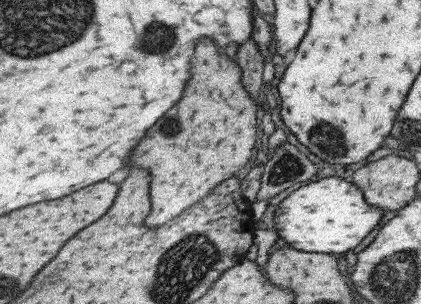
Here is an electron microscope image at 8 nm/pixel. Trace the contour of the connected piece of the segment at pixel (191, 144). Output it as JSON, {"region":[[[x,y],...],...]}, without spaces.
{"region":[[[201,38],[199,44],[195,45],[191,71],[193,73],[191,79],[185,83],[183,97],[179,99],[175,109],[171,109],[171,113],[167,113],[167,117],[163,117],[159,125],[155,125],[151,133],[147,133],[143,145],[135,149],[135,157],[131,163],[137,167],[147,167],[153,173],[153,185],[151,185],[153,213],[151,217],[147,217],[147,225],[151,227],[159,227],[175,219],[195,201],[205,197],[209,189],[213,189],[217,183],[235,175],[249,161],[251,149],[255,145],[257,125],[255,125],[253,99],[247,95],[247,91],[241,85],[239,67],[215,47],[212,38]]]}

